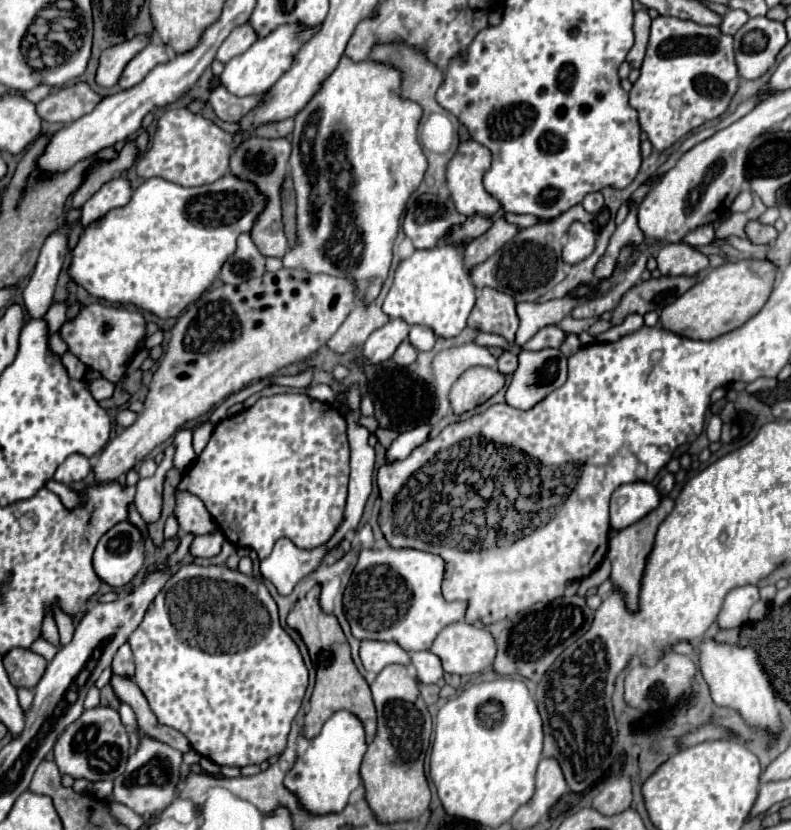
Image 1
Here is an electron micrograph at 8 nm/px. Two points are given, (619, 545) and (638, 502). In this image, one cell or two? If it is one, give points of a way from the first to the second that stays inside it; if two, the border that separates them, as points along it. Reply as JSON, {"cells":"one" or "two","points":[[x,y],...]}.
{"cells":"two","points":[[617,531],[631,526],[634,522],[638,522],[639,519],[647,516],[652,510],[656,510],[660,506],[663,497]]}

